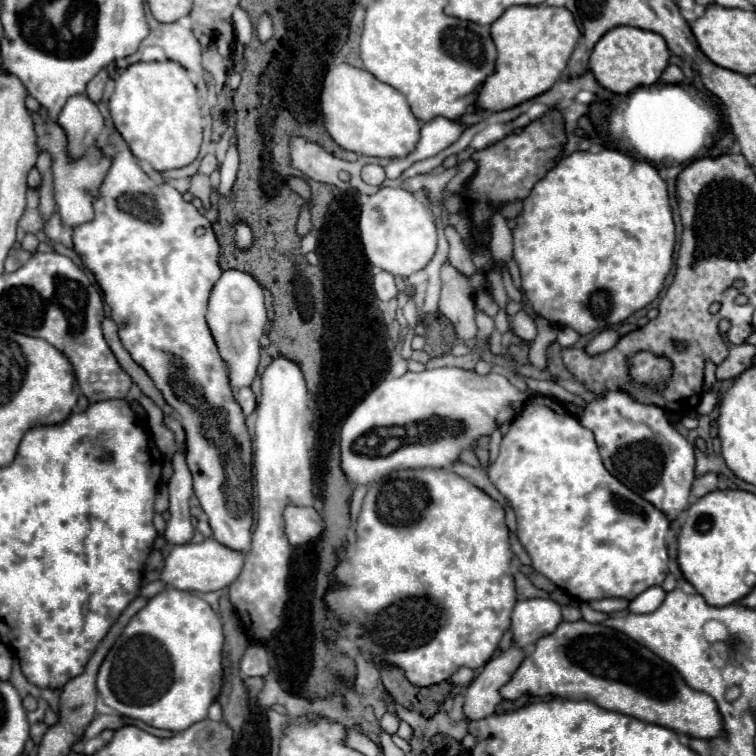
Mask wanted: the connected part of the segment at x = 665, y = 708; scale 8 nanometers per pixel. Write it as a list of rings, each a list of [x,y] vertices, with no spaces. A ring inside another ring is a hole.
[[[584,620],[562,622],[556,632],[542,636],[534,652],[522,660],[512,680],[500,690],[507,701],[518,700],[526,692],[532,696],[590,700],[606,710],[616,710],[694,738],[706,740],[724,734],[722,716],[712,696],[688,688],[670,664],[634,640],[624,638],[622,632]]]

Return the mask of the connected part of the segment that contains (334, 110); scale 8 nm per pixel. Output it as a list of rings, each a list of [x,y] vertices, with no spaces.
[[[350,64],[328,68],[320,92],[320,106],[328,134],[338,146],[350,152],[380,158],[404,158],[414,150],[420,138],[420,122],[412,114],[404,94],[380,82],[370,72]]]

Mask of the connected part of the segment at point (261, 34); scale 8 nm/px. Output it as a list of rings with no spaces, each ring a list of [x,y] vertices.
[[[262,14],[262,16],[258,18],[258,24],[256,24],[256,38],[258,38],[260,42],[268,42],[268,40],[272,38],[272,32],[274,32],[274,28],[272,28],[272,18],[270,18],[270,14]]]

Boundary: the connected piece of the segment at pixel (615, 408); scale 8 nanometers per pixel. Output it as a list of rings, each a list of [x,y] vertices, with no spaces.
[[[606,392],[604,396],[592,400],[578,420],[594,432],[606,470],[664,512],[672,528],[678,530],[678,518],[682,518],[690,506],[696,462],[692,444],[670,426],[664,410],[634,402],[626,392]]]

